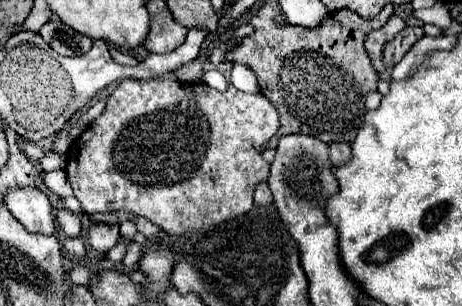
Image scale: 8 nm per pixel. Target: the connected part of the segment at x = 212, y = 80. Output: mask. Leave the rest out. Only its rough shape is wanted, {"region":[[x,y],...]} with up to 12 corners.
{"region":[[217,70],[203,74],[207,86],[225,92],[227,80]]}

